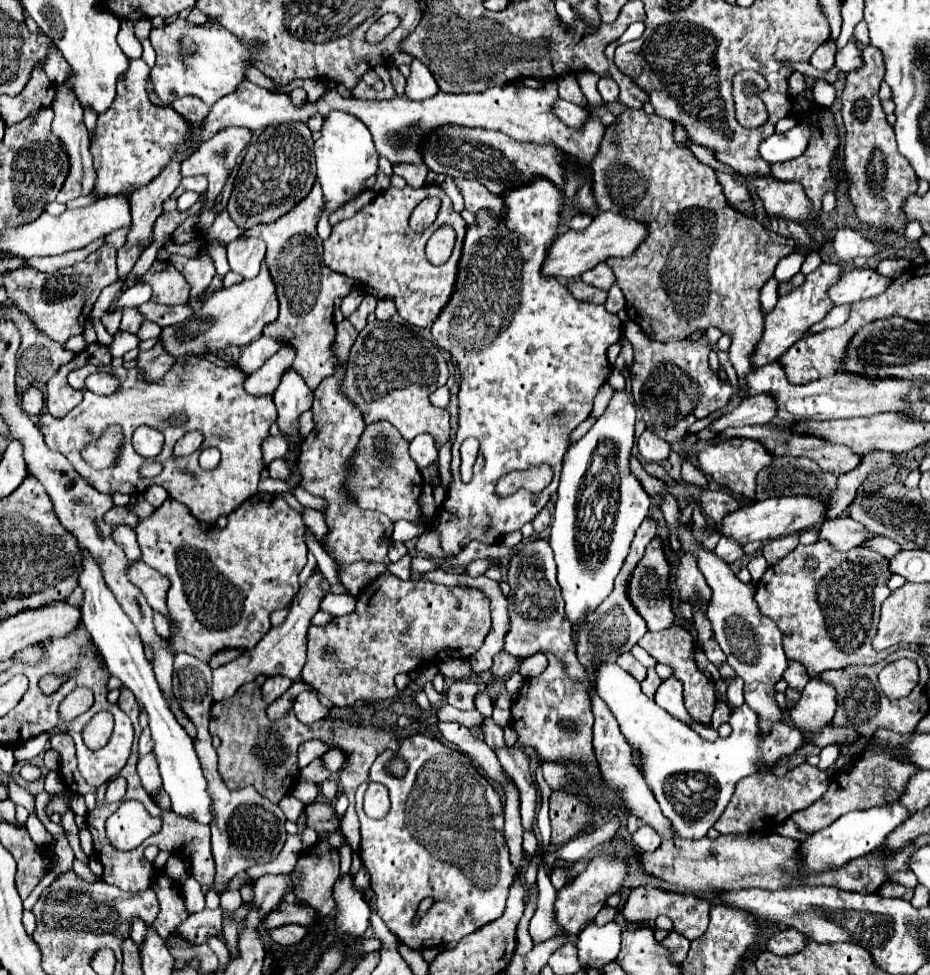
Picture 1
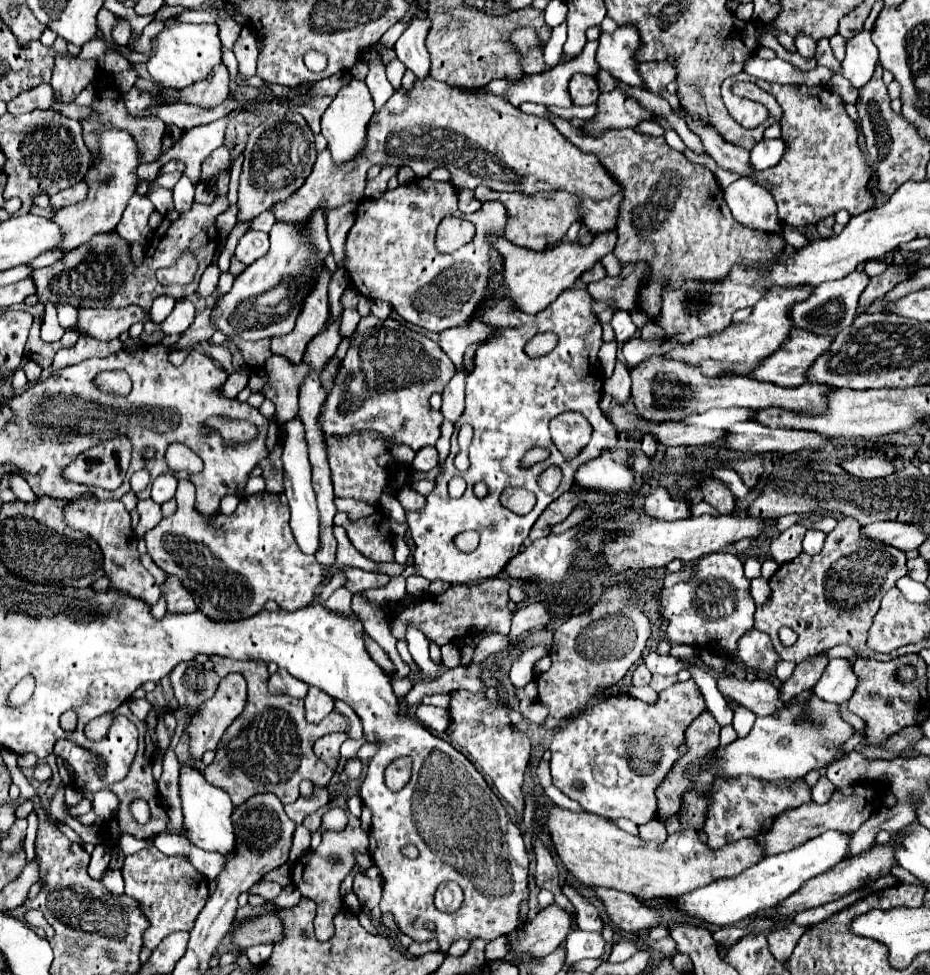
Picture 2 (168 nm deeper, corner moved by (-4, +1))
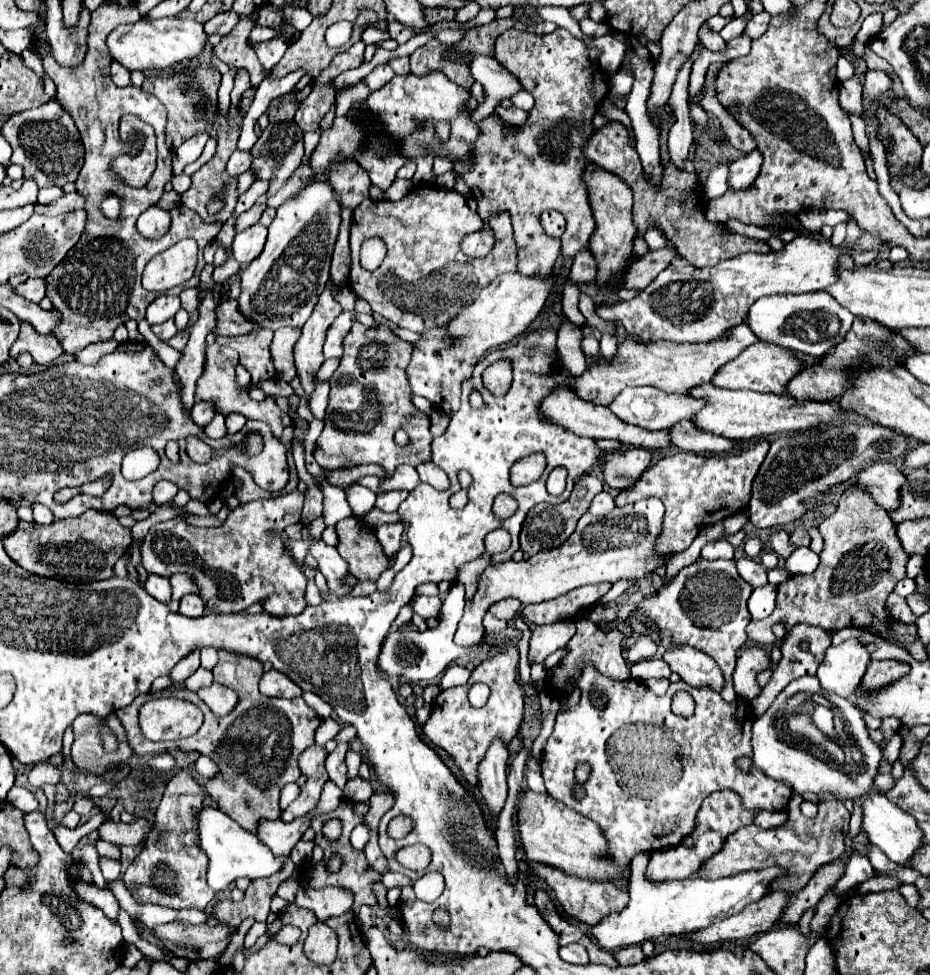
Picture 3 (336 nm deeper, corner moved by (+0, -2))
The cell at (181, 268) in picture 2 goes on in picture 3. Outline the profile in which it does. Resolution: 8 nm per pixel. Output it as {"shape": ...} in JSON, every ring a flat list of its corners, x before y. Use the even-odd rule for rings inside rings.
{"shape":[[183,239,147,263,143,271,143,287,147,291,165,293,171,287,187,283,195,273,195,265,197,243,193,239]]}

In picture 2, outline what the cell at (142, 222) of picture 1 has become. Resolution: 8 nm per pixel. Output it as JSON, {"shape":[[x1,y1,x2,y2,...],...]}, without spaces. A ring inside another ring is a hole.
{"shape":[[217,64,207,78,187,86,181,92,173,88,163,88,159,84,142,78,137,80,135,87,148,92,157,92,167,104,191,102,191,104,199,104,203,108,215,108,217,104,227,100,227,94,229,94,229,72,227,72,225,64]]}

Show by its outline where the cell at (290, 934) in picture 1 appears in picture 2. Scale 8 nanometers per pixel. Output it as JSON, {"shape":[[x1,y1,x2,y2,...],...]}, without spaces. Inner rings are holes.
{"shape":[[253,916,253,920,245,920,245,924,237,924,233,928,231,942,239,948,249,948,255,944,275,944,283,938,283,926,277,916]]}

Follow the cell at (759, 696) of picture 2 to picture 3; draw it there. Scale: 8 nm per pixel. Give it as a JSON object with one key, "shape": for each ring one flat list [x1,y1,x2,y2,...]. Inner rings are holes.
{"shape":[[673,647,663,659,691,687,709,687,715,693,721,693,725,687,725,677,717,663,693,647]]}

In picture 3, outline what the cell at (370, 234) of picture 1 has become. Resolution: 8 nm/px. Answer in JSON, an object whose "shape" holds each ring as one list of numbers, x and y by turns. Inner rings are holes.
{"shape":[[427,185,413,189,399,201,365,199,353,211,349,285,357,297,371,305,375,315,397,327,415,333,441,329,477,299,483,285,489,285,497,275,517,269,517,247,509,213,499,211,489,225,497,241,493,251,483,259,471,259,461,253,459,241,465,233,481,229,483,219,469,209,457,191],[369,237,381,237,387,245,387,257,375,271,365,271,359,265,359,247]]}

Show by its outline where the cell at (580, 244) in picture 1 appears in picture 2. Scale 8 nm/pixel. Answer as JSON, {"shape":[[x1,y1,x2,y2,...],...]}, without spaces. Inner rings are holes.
{"shape":[[605,232,595,234,593,242,589,246,579,246,575,242,561,242,553,250,545,252,533,252,527,248,513,246,509,240,491,240,495,250,501,252,505,260,505,272,503,272,503,288,495,290,493,298,509,298,513,306,525,314,537,314,545,310,563,290,571,288,575,280,581,276,581,272,589,270,597,260,601,260,605,254,613,252,617,242,617,232]]}

